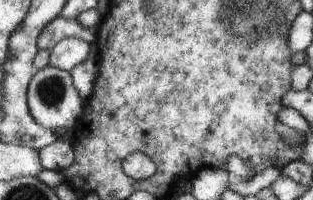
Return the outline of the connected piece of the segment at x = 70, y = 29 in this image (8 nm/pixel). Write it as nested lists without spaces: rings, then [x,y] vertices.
[[[56,16],[49,23],[46,23],[37,35],[36,47],[39,50],[48,51],[64,37],[78,37],[86,43],[94,44],[96,34],[97,28],[86,29],[86,27],[80,27],[80,23],[76,23],[75,19],[64,19],[64,17]]]

